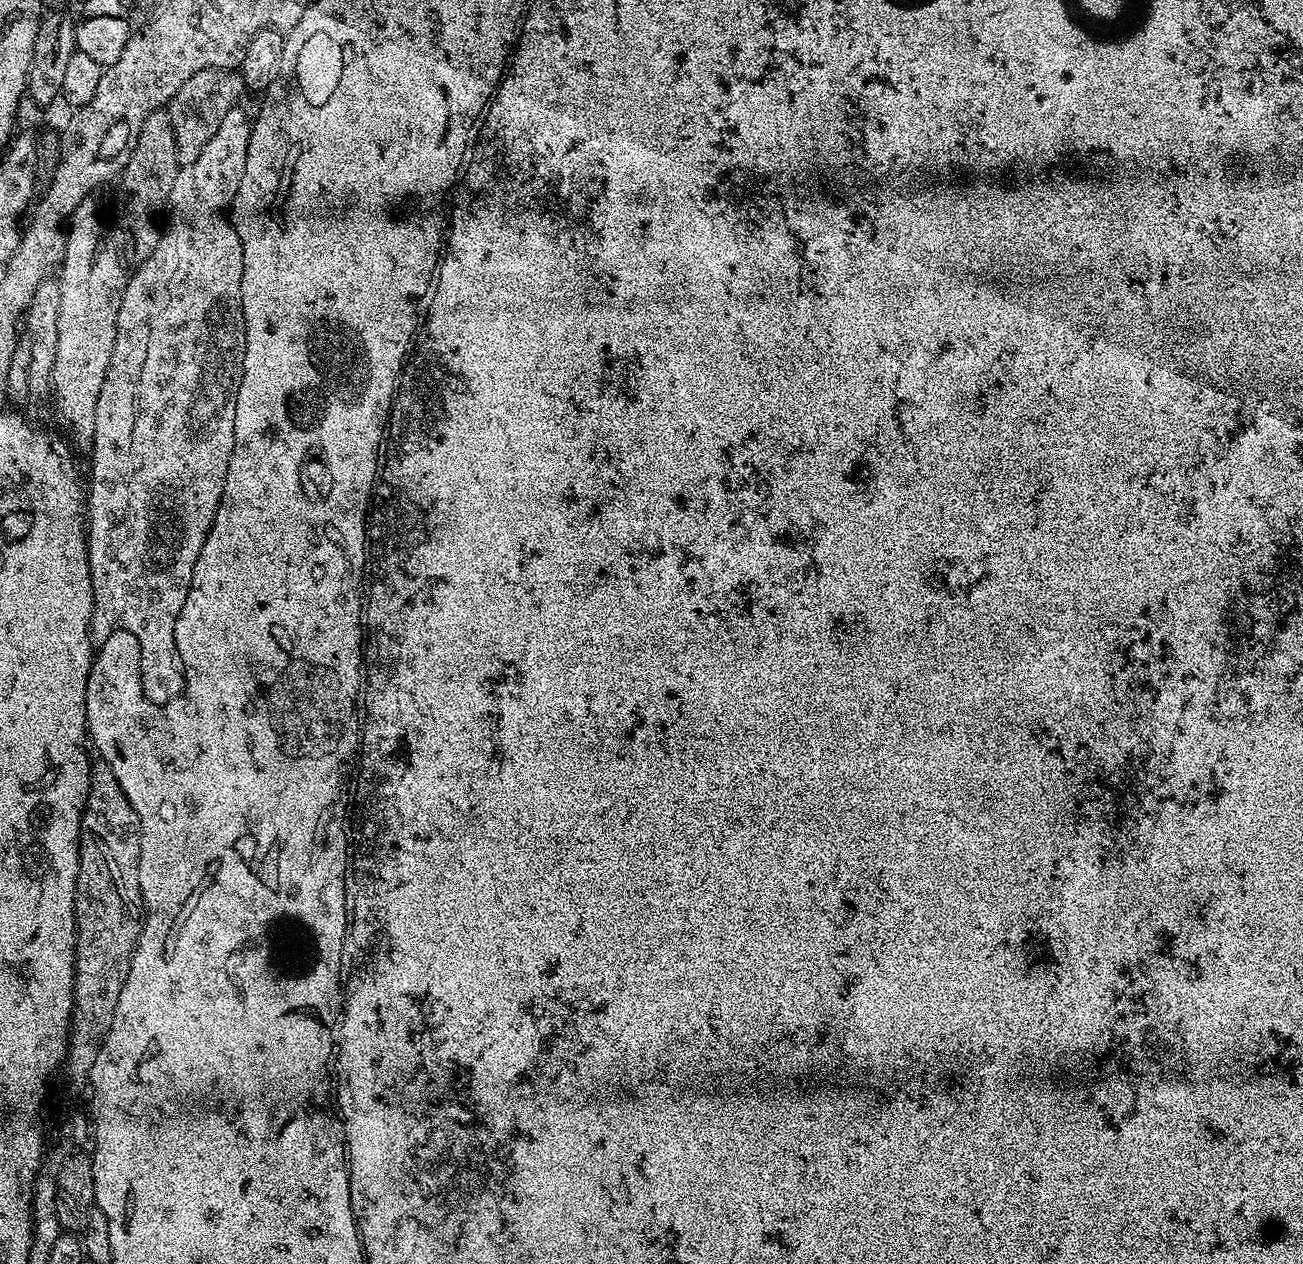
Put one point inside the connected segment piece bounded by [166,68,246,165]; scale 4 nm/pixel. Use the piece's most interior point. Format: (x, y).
(197, 110)

